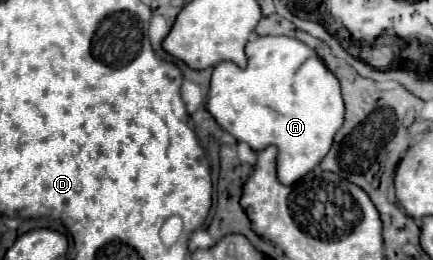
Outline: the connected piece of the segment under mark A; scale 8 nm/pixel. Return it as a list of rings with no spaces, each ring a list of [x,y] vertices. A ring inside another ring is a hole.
[[[257,36],[253,40],[247,42],[247,66],[245,68],[239,68],[235,66],[233,62],[221,62],[213,68],[213,76],[211,76],[211,90],[209,90],[209,98],[207,98],[207,110],[211,112],[211,116],[217,120],[217,124],[221,128],[227,128],[227,132],[231,136],[235,136],[237,142],[245,142],[249,144],[255,152],[267,148],[269,144],[277,146],[279,154],[277,154],[277,176],[279,176],[279,182],[285,182],[287,186],[291,186],[293,182],[297,182],[299,178],[303,178],[305,174],[309,174],[323,158],[325,154],[329,152],[331,144],[333,144],[333,138],[337,134],[337,130],[343,126],[343,120],[345,120],[345,104],[343,104],[343,98],[341,98],[341,84],[337,80],[337,76],[325,66],[325,62],[317,56],[317,52],[309,46],[305,46],[301,40],[297,38],[289,38],[289,36]]]

